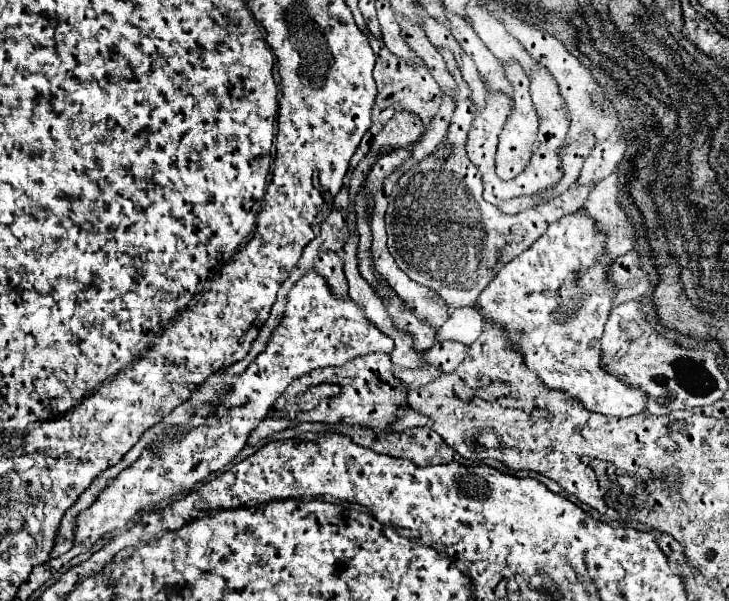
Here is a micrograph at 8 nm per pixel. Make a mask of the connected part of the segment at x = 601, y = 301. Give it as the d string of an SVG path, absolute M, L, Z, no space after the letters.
M585 209L561 217L557 223L549 225L549 229L531 245L529 251L517 255L497 273L497 277L479 295L477 307L485 319L489 317L491 321L505 325L511 341L525 355L527 367L537 371L549 389L561 389L571 397L577 397L589 411L629 417L643 413L649 397L643 389L625 385L619 377L605 373L605 367L601 365L601 337L617 295L615 285L607 281L613 263L607 261L605 239L607 235L597 227L597 221L589 217Z

